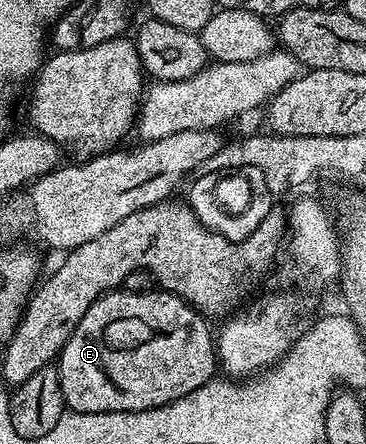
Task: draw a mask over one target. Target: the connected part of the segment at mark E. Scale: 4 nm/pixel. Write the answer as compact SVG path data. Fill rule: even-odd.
M110 291L103 293L98 301L91 303L91 307L87 307L83 319L79 319L79 323L75 327L71 339L67 339L67 343L61 349L55 362L57 378L61 384L61 394L63 395L66 406L74 413L130 413L131 411L158 409L175 399L183 399L183 395L191 395L191 391L203 387L203 383L214 380L216 373L213 372L218 372L219 369L215 337L212 332L209 334L209 325L210 322L202 317L197 310L191 308L182 297L177 297L173 293L164 291L150 291L145 293Z

